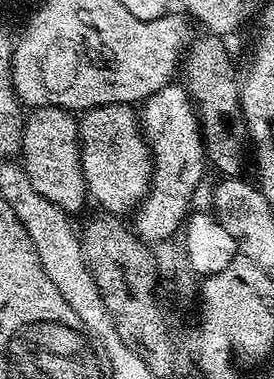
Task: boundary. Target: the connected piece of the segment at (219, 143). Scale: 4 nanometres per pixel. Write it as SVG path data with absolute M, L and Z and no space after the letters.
M201 33L190 42L183 65L183 78L190 97L198 110L202 127L204 149L208 164L225 177L242 174L243 143L248 136L241 115L240 80L227 51L226 40L210 33Z

